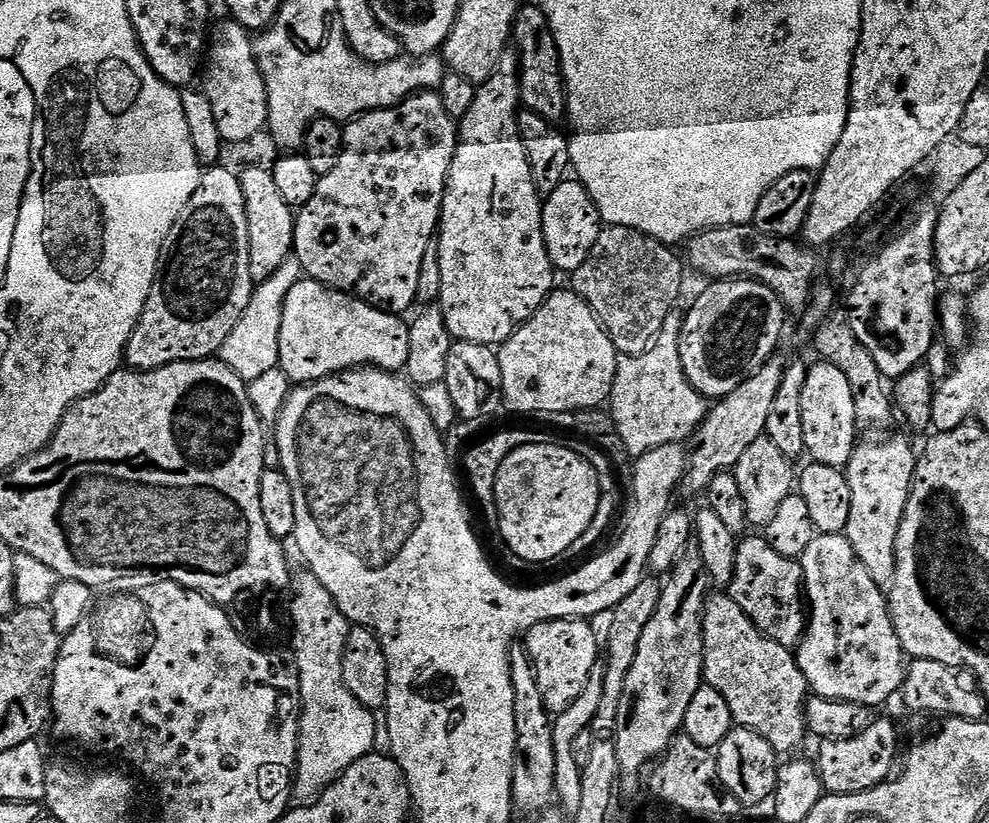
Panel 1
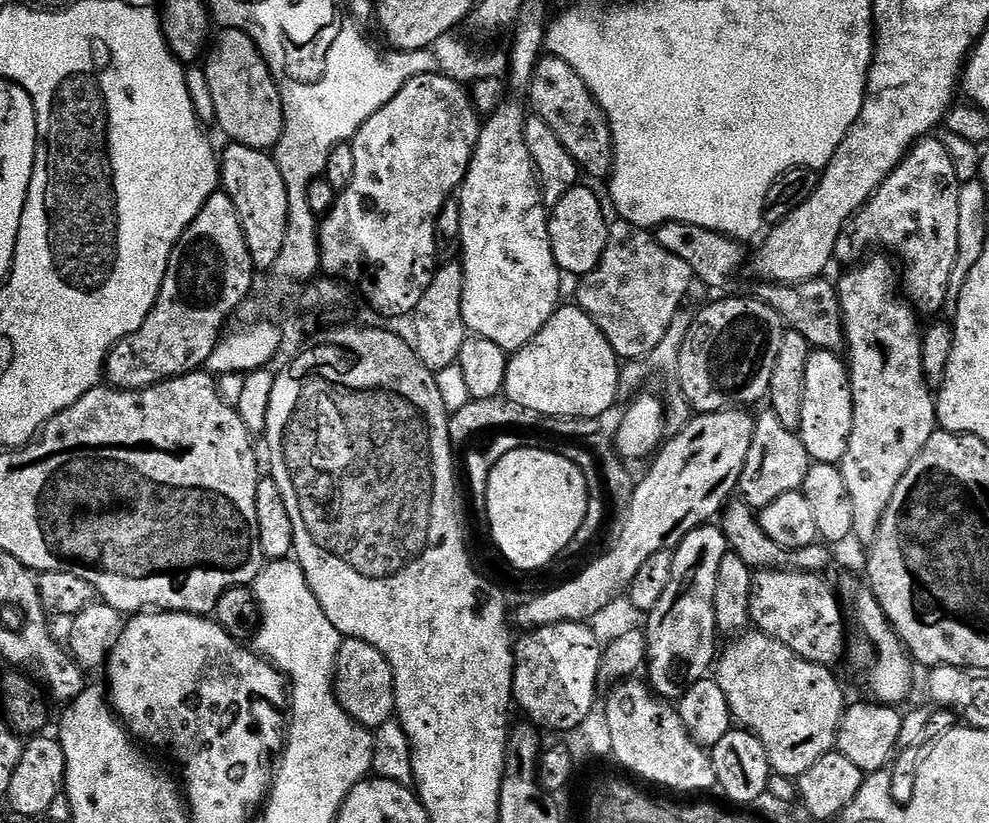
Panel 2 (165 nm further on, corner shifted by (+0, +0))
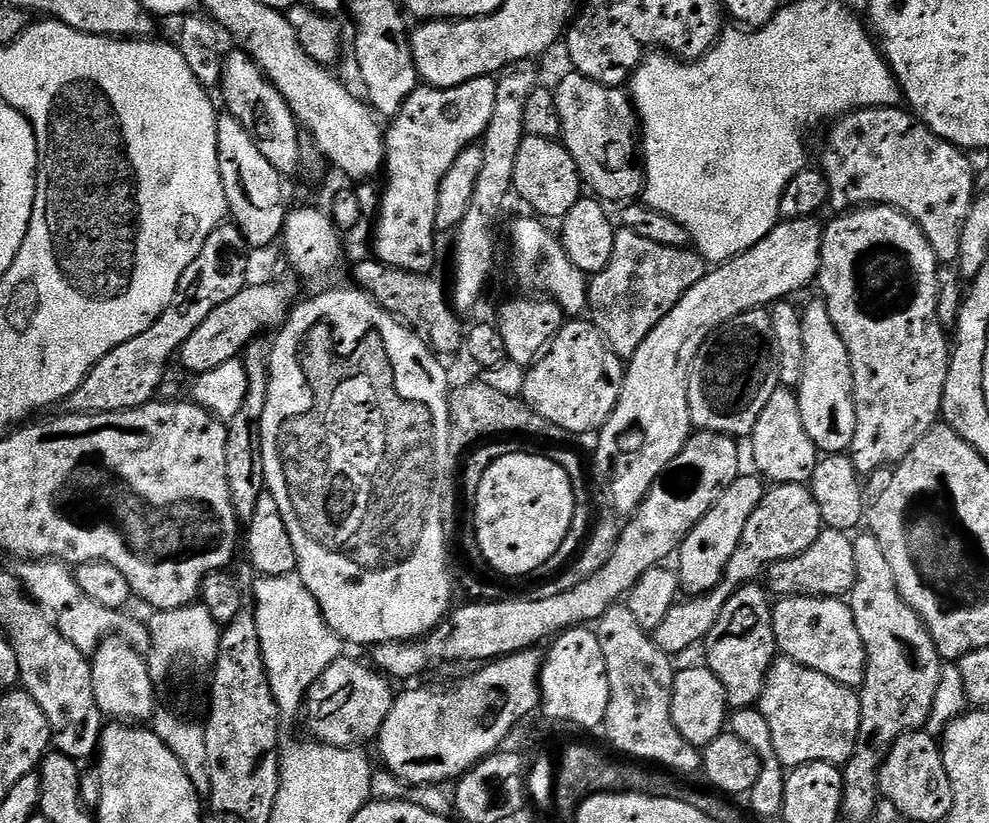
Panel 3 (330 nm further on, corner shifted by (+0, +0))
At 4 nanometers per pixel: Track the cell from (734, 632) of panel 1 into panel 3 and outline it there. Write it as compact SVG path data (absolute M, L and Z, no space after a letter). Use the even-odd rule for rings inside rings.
M787 658L773 660L764 676L758 711L764 715L764 724L768 727L769 738L772 739L770 750L783 762L785 769L791 770L810 762L843 766L854 754L860 729L860 697L857 689L842 686L826 678L826 674L818 674L818 670L810 670Z

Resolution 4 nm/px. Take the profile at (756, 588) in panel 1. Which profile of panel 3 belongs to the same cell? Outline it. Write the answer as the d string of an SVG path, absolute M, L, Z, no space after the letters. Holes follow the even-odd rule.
M781 596L772 604L772 625L776 647L787 659L810 670L818 670L818 674L826 674L826 678L847 688L859 689L864 683L866 650L862 646L862 634L858 634L858 626L854 626L854 614L847 599L835 596Z

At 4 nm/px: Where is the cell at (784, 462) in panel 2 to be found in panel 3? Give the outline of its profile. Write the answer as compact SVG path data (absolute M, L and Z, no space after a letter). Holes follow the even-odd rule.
M777 386L774 394L770 394L766 410L758 414L758 422L752 431L750 443L752 443L752 460L757 468L755 471L769 485L807 485L811 481L816 469L818 449L810 434L806 434L806 426L802 426L800 397L793 389Z

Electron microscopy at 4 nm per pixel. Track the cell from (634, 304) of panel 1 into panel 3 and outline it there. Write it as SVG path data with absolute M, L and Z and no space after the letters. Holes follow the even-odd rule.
M621 227L614 238L610 262L606 262L604 269L591 277L588 286L587 315L603 334L605 342L612 347L613 354L621 362L627 362L638 350L638 346L646 342L646 334L650 334L650 330L654 330L654 326L658 326L658 322L662 322L662 318L666 318L666 314L674 310L676 303L704 277L705 271L706 261L691 247L658 246L658 242L650 242L647 238Z

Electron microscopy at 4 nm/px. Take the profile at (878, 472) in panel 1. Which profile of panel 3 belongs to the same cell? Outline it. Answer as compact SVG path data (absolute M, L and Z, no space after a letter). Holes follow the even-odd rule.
M873 204L851 209L843 214L837 215L836 220L829 224L825 223L820 238L820 284L819 295L825 306L830 310L830 318L842 338L846 342L846 350L850 354L850 370L854 378L854 406L856 407L856 429L854 430L854 442L850 449L852 464L857 472L867 474L876 472L879 468L895 466L914 450L914 446L928 431L936 427L941 419L941 408L943 406L943 390L945 389L946 374L950 351L950 340L946 330L938 322L936 307L938 306L938 261L926 234L922 234L915 222L908 215L892 208L889 204Z

